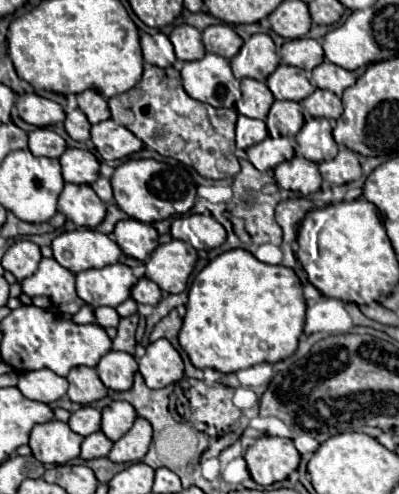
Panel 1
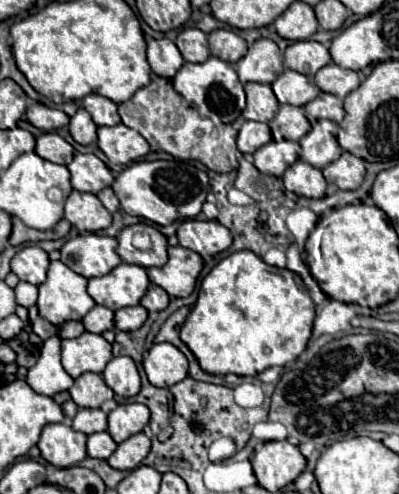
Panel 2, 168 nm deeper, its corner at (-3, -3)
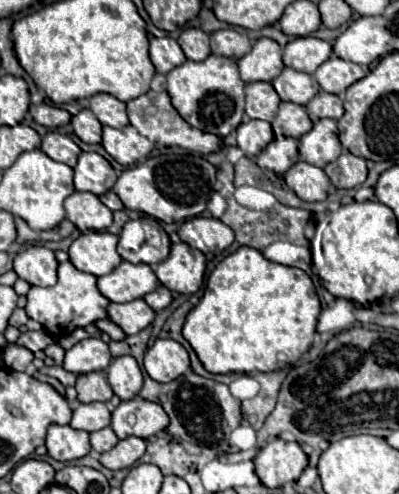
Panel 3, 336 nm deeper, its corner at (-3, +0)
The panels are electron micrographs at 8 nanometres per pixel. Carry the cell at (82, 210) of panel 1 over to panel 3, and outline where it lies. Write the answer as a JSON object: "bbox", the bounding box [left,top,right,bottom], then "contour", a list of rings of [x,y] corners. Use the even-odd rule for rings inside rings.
{"bbox":[64,192,112,230],"contour":[[[74,192],[64,200],[66,218],[80,230],[106,230],[112,224],[112,210],[90,192]]]}

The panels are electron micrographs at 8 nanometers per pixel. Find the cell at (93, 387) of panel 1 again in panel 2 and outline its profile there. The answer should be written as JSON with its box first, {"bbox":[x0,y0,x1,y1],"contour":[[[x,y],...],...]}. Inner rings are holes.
{"bbox":[70,373,114,407],"contour":[[[84,373],[74,381],[70,395],[78,407],[100,407],[104,401],[114,397],[114,391],[104,383],[102,375]]]}

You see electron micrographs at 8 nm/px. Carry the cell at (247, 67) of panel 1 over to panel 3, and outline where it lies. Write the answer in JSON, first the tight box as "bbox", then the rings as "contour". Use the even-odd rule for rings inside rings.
{"bbox":[238,38,284,82],"contour":[[[260,38],[252,50],[238,60],[238,68],[244,82],[272,82],[280,70],[284,70],[282,48],[272,38]]]}

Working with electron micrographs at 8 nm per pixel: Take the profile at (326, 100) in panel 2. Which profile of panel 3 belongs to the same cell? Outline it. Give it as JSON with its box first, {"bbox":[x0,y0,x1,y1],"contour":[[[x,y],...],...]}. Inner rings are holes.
{"bbox":[306,90,344,118],"contour":[[[320,90],[308,104],[306,110],[312,118],[342,118],[344,108],[342,108],[342,98],[336,94],[328,94],[324,90]]]}

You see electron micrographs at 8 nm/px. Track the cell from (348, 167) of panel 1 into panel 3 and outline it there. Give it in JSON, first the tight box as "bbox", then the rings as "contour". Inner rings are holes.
{"bbox":[326,150,366,188],"contour":[[[344,150],[336,162],[330,162],[326,168],[330,182],[336,188],[356,188],[366,180],[366,160]]]}

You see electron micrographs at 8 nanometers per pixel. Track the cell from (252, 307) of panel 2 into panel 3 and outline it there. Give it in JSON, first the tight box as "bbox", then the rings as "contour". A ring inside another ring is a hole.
{"bbox":[182,246,320,374],"contour":[[[242,246],[212,270],[202,300],[188,312],[182,334],[198,354],[202,366],[212,374],[274,372],[298,362],[298,358],[310,348],[318,316],[320,298],[304,270],[270,262],[256,248]]]}

